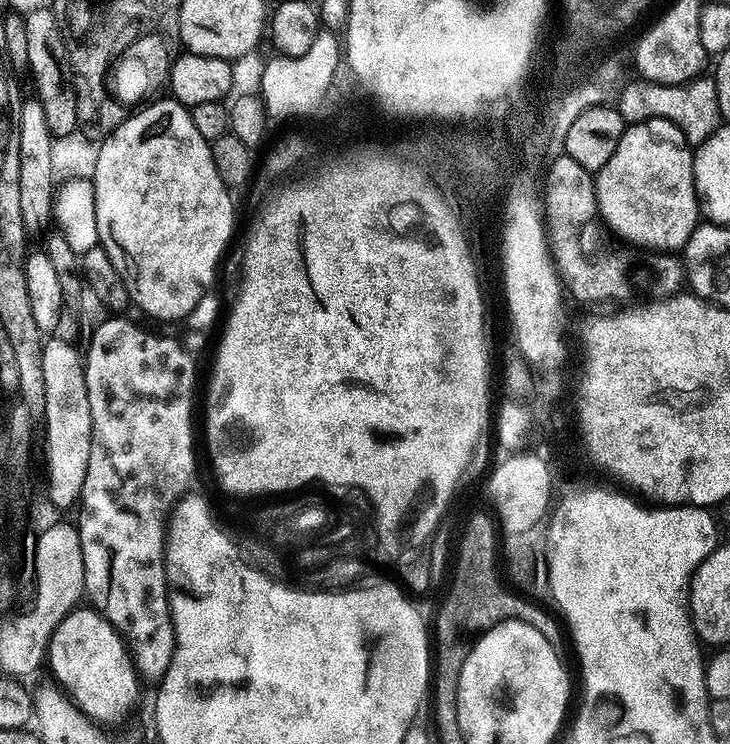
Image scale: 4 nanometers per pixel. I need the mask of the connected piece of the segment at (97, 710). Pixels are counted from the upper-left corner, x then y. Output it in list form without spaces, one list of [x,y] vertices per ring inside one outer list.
[[[77,606],[54,630],[52,640],[49,642],[46,664],[52,667],[52,676],[57,685],[66,693],[69,700],[80,708],[92,721],[100,726],[106,724],[119,725],[122,722],[122,712],[133,711],[136,699],[142,692],[142,682],[134,682],[138,669],[133,657],[122,656],[130,654],[129,645],[118,628],[92,606]]]

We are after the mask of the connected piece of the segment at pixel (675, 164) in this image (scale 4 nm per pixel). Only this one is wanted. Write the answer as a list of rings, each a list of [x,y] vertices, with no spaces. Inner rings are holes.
[[[650,118],[627,125],[610,162],[594,176],[605,225],[632,246],[670,253],[683,249],[702,216],[694,186],[693,155],[693,145],[674,122]]]

